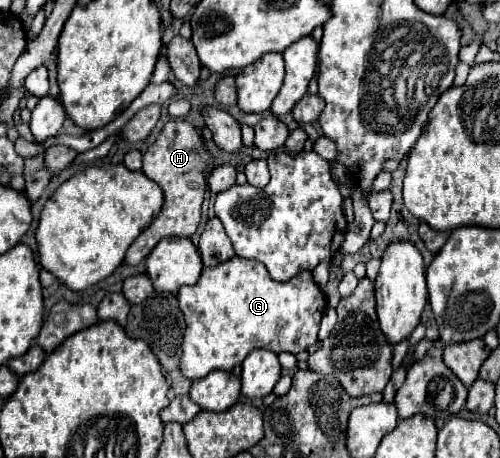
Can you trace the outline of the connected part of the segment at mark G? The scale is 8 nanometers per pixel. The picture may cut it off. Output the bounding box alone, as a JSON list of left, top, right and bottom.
[177,257,327,379]

